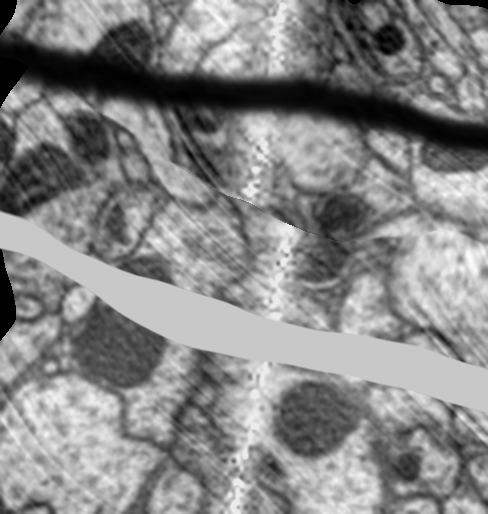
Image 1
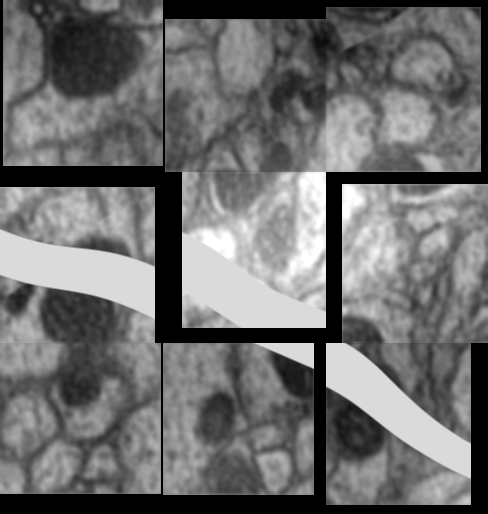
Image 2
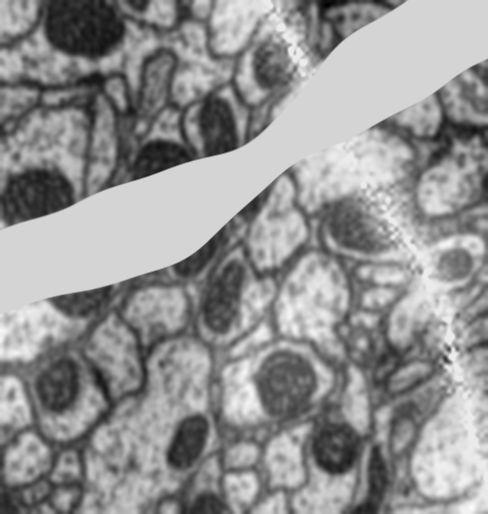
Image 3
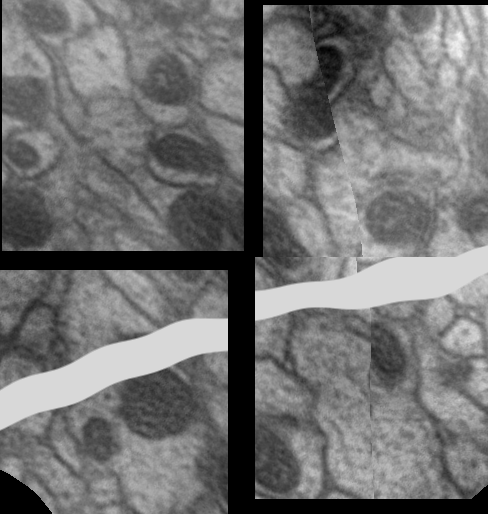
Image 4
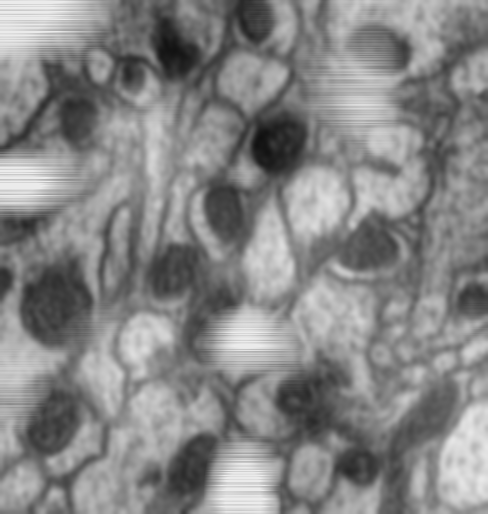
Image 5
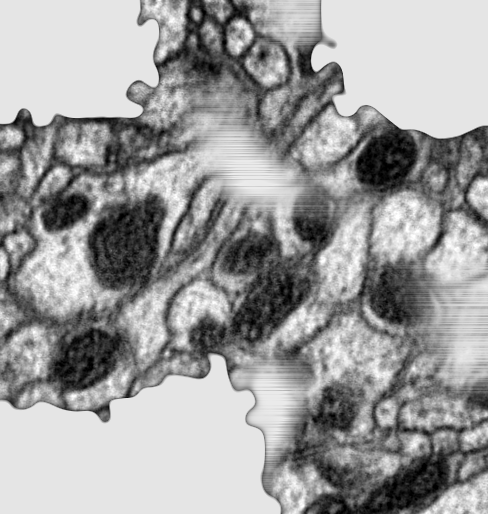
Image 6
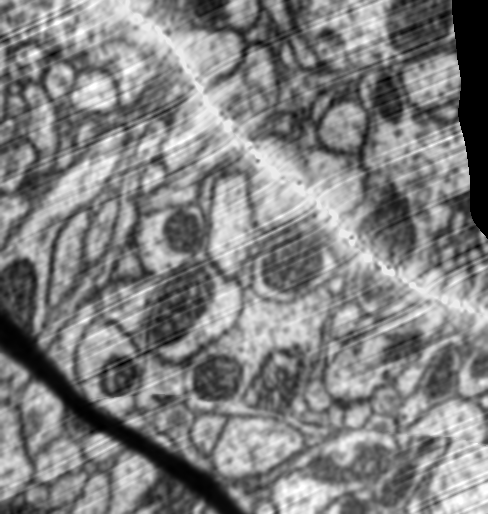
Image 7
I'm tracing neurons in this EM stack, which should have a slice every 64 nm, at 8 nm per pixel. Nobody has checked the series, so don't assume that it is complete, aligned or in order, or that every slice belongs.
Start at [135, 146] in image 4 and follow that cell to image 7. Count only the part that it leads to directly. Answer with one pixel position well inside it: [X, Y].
[195, 120]

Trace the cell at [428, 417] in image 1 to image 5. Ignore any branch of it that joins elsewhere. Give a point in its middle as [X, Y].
[99, 374]

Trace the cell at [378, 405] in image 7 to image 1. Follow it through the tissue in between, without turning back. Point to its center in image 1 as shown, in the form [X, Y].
[437, 81]

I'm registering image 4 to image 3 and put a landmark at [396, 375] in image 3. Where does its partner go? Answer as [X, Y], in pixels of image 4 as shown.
[458, 125]

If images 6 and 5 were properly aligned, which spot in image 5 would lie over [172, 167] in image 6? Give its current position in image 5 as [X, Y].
[78, 210]

